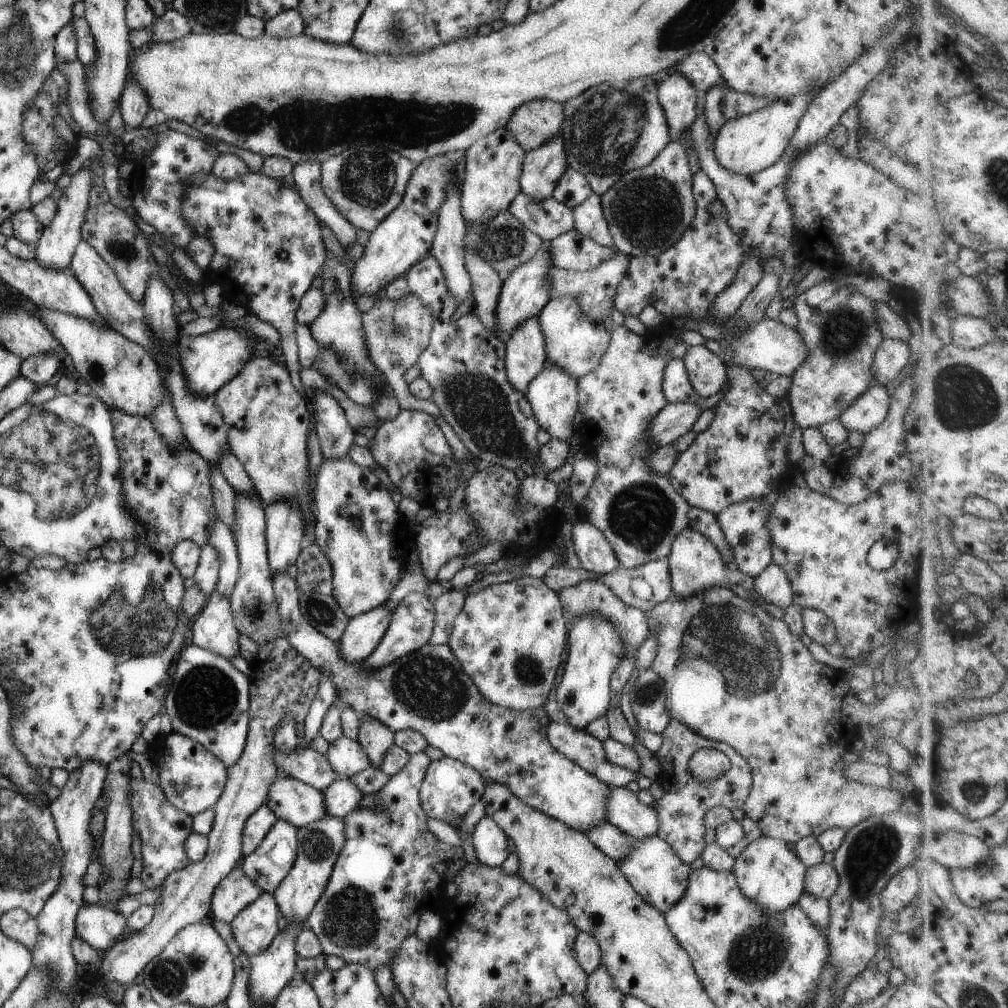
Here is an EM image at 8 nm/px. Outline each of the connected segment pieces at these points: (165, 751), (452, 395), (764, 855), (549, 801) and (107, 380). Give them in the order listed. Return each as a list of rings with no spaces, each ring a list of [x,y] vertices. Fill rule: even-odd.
[[[171,731],[167,735],[160,734],[156,740],[149,743],[146,754],[158,769],[157,784],[173,809],[192,818],[217,803],[226,782],[226,767],[203,746]]]
[[[431,254],[415,262],[403,276],[408,290],[421,302],[422,306],[429,308],[432,315],[429,343],[416,363],[420,376],[432,387],[429,402],[438,407],[445,422],[453,429],[471,455],[483,465],[496,465],[518,472],[521,461],[539,463],[542,446],[537,442],[536,434],[540,427],[526,397],[520,391],[514,390],[507,381],[504,341],[492,336],[473,312],[463,314],[458,320],[451,320],[452,312],[456,310],[458,303],[449,293],[439,264]]]
[[[762,835],[735,858],[731,872],[742,898],[752,901],[758,907],[759,915],[763,916],[781,913],[797,905],[804,890],[806,867],[795,855],[794,847]]]
[[[286,572],[271,574],[271,578],[272,594],[278,613],[277,637],[285,638],[286,642],[315,669],[323,667],[328,675],[330,674],[340,706],[348,705],[360,715],[367,714],[375,718],[393,733],[408,729],[421,734],[428,745],[439,749],[445,757],[473,768],[483,782],[496,781],[505,785],[526,806],[560,821],[567,827],[585,832],[599,822],[605,821],[604,805],[609,787],[551,747],[546,734],[549,718],[545,714],[543,705],[533,709],[514,710],[488,702],[462,672],[459,662],[445,643],[433,645],[427,642],[418,650],[402,655],[388,666],[365,673],[360,670],[360,663],[345,663],[338,654],[336,643],[314,630],[301,617],[294,580]]]
[[[41,309],[37,316],[50,334],[71,357],[73,368],[81,375],[95,395],[110,410],[146,417],[164,397],[158,364],[144,347],[126,340],[111,328],[95,327],[84,319]]]

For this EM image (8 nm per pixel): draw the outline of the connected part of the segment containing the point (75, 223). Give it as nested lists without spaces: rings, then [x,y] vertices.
[[[81,167],[71,175],[69,186],[63,188],[62,196],[57,200],[57,213],[53,221],[44,227],[39,241],[34,244],[34,262],[45,269],[69,268],[71,266],[72,255],[76,245],[80,242],[80,227],[84,220],[88,193],[92,188],[90,180],[93,177],[91,170]]]

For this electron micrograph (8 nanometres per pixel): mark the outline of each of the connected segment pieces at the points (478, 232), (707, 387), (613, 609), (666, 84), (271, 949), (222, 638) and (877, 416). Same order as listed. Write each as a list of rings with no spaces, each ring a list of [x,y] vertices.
[[[500,211],[485,223],[471,224],[465,221],[463,243],[464,251],[473,249],[480,260],[487,262],[490,268],[497,272],[502,282],[507,279],[511,270],[532,258],[540,247],[546,245],[545,242],[525,229],[522,223],[508,211]]]
[[[704,346],[687,347],[681,360],[700,399],[714,395],[726,382],[727,367]]]
[[[595,580],[580,581],[574,586],[558,590],[556,594],[562,605],[564,617],[569,624],[572,623],[575,617],[579,617],[584,613],[592,613],[593,611],[599,611],[604,618],[610,619],[611,622],[614,623],[617,635],[619,636],[621,643],[623,643],[626,654],[620,661],[620,664],[616,667],[616,670],[612,673],[610,679],[610,693],[611,695],[620,693],[623,686],[625,686],[625,682],[627,682],[627,679],[631,676],[631,671],[634,669],[637,650],[639,649],[639,646],[645,642],[650,632],[646,612],[625,605],[607,586]]]
[[[674,69],[658,76],[657,82],[657,99],[668,125],[670,140],[678,140],[680,133],[696,116],[696,103],[700,94]]]
[[[287,920],[286,929],[279,930],[273,941],[260,954],[252,955],[248,958],[250,965],[249,972],[249,999],[251,1004],[253,1001],[257,1003],[268,1003],[272,1006],[276,995],[281,991],[281,988],[290,982],[294,976],[295,965],[295,940],[298,932],[304,928],[301,921]]]
[[[214,591],[206,598],[201,611],[195,616],[191,624],[191,643],[197,647],[219,654],[229,660],[232,656],[239,655],[238,652],[238,631],[234,626],[233,614],[229,598]]]
[[[874,382],[845,411],[838,422],[847,431],[858,431],[865,435],[883,422],[890,404],[890,387]]]

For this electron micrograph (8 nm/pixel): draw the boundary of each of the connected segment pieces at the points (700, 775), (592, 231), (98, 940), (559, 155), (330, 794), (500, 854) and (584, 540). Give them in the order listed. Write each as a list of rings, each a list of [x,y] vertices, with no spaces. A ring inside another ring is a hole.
[[[699,748],[688,763],[691,775],[700,781],[715,779],[730,768],[727,756],[715,749]]]
[[[592,193],[578,206],[571,208],[574,230],[584,238],[603,247],[613,248],[614,243],[608,232],[607,222],[600,208],[600,198]]]
[[[83,902],[75,918],[75,935],[102,954],[123,937],[126,921],[119,912]]]
[[[559,134],[525,154],[519,178],[520,192],[531,201],[546,200],[552,197],[554,187],[565,170],[566,157]]]
[[[343,776],[331,782],[321,792],[326,815],[341,819],[358,808],[359,800],[363,796],[349,777]]]
[[[484,815],[469,836],[474,858],[481,865],[499,867],[508,856],[506,835],[489,816]]]
[[[583,519],[573,522],[570,532],[573,552],[581,569],[601,575],[620,566],[605,538]]]

